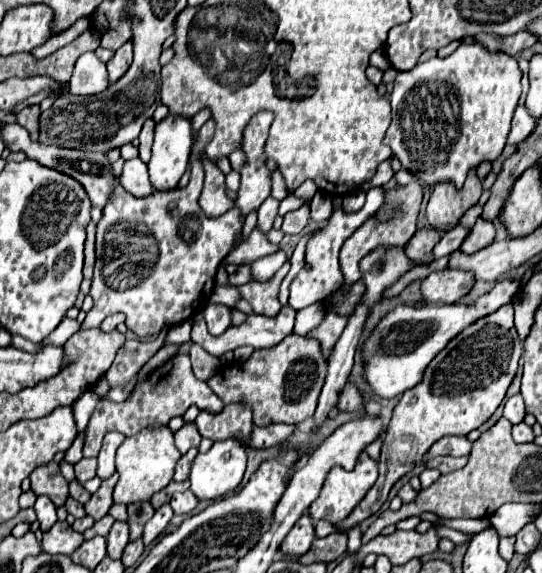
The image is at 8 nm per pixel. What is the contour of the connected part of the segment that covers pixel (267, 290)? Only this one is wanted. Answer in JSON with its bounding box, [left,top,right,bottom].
[238,260,290,313]

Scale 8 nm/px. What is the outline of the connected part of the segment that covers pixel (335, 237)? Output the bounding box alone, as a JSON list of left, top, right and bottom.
[288,187,384,311]

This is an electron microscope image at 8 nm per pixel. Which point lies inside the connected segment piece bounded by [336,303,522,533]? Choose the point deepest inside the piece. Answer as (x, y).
(463, 386)

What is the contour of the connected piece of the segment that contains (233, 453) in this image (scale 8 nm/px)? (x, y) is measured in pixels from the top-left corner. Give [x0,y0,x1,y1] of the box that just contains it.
[190,439,246,499]

